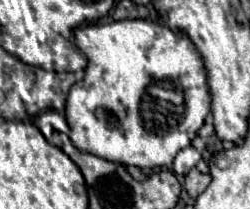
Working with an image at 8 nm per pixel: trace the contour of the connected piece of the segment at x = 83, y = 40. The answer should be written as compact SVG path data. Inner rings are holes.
M125 19L125 21L113 21L113 23L91 23L91 25L81 25L75 29L75 45L79 47L85 55L87 55L87 69L85 69L85 77L75 83L71 87L67 95L65 102L65 117L67 124L71 127L71 141L77 149L81 151L87 151L87 153L93 153L101 159L107 159L107 161L115 161L115 163L123 163L123 165L135 165L139 169L155 169L155 167L169 167L175 159L175 155L185 149L187 145L191 145L191 137L195 139L197 135L197 129L203 125L209 109L211 109L211 93L209 93L209 85L207 85L207 69L205 69L205 63L201 59L201 53L197 51L197 47L191 43L191 39L181 33L181 31L171 31L169 27L163 27L159 23L153 23L153 21L145 21L145 19ZM151 87L169 87L169 89L181 89L185 97L185 103L183 103L183 111L177 111L175 105L167 103L167 101L159 101L155 97L151 97Z

